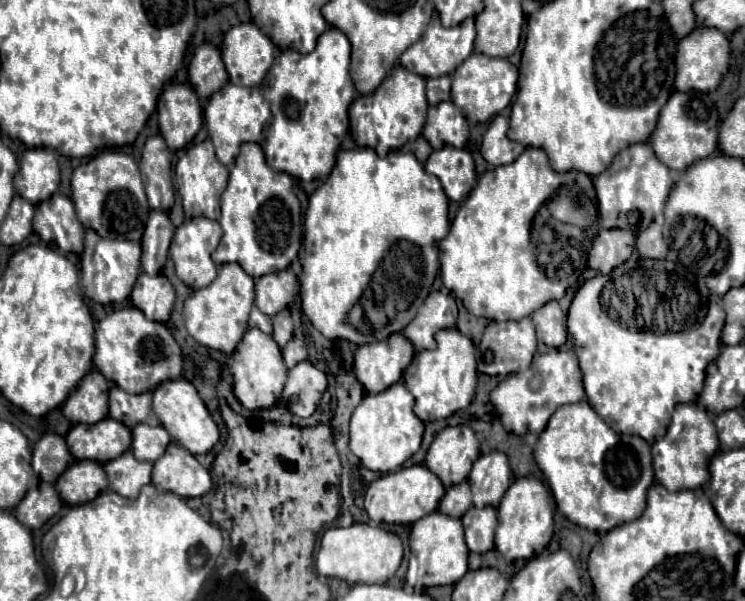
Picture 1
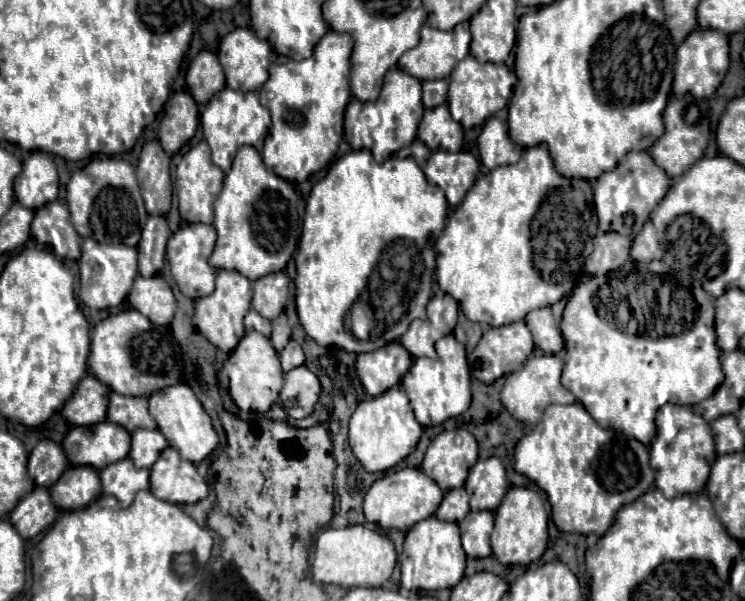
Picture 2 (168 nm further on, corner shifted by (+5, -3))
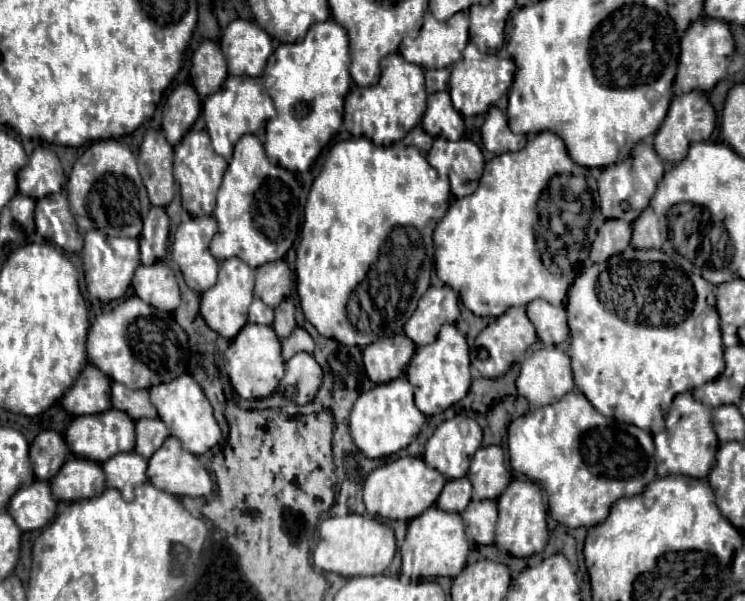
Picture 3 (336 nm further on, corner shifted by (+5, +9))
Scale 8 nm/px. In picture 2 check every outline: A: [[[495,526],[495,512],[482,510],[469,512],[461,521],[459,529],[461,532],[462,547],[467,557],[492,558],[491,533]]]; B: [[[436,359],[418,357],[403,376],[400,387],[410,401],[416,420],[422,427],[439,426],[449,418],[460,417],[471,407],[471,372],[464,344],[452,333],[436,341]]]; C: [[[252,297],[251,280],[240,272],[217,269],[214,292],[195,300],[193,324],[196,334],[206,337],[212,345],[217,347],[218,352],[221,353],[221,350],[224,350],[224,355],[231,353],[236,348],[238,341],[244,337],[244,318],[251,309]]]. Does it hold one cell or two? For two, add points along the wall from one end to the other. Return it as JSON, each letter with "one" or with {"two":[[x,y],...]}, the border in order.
{"A":"one","B":"one","C":"one"}

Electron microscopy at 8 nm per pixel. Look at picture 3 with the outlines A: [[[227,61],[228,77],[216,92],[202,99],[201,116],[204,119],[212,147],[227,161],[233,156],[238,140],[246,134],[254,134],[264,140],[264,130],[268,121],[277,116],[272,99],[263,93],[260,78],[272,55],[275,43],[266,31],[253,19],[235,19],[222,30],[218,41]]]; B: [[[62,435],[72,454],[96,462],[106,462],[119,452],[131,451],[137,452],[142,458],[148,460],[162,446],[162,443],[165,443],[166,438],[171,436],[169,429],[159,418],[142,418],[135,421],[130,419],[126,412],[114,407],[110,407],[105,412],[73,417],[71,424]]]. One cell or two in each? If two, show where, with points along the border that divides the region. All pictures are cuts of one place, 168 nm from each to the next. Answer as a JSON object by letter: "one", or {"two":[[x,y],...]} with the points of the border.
{"A":{"two":[[228,75],[248,75],[259,78]]},"B":{"two":[[135,421],[134,436],[133,450]]}}

